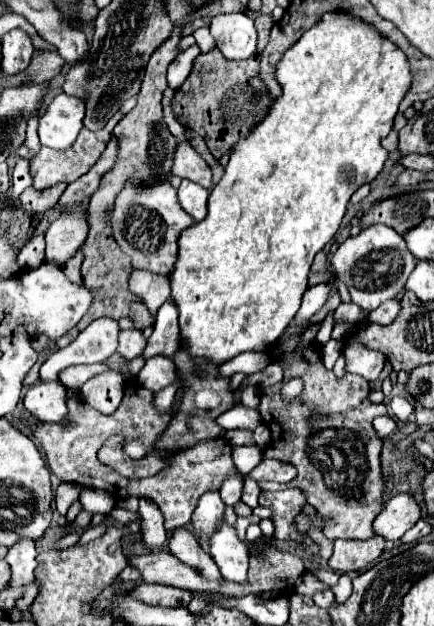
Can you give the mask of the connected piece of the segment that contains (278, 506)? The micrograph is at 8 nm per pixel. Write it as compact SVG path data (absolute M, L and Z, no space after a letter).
M288 488L284 492L262 492L260 494L260 504L270 506L274 510L274 514L272 514L272 522L276 526L274 538L304 542L308 546L310 554L318 552L318 546L312 540L304 538L294 528L294 516L300 514L302 506L306 504L306 496L298 488Z

